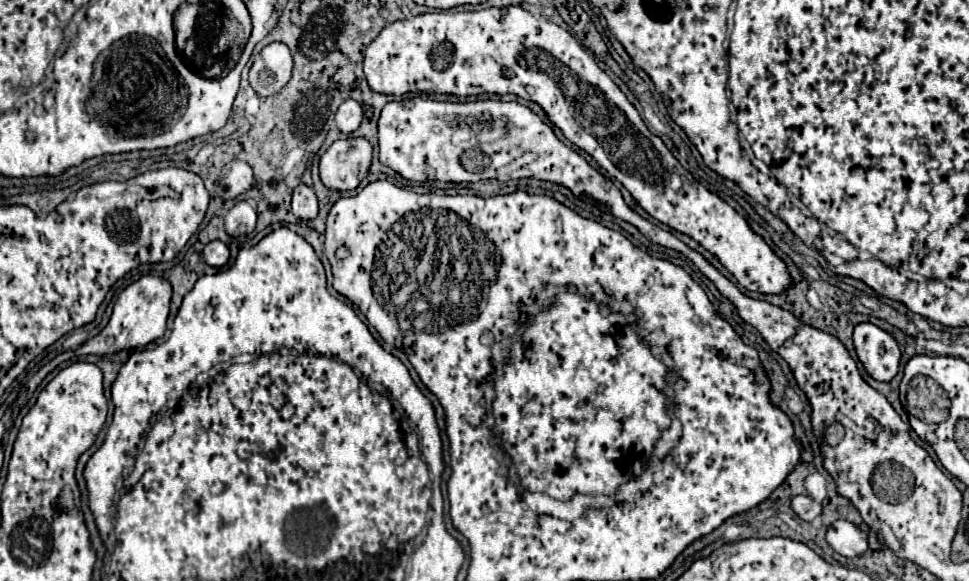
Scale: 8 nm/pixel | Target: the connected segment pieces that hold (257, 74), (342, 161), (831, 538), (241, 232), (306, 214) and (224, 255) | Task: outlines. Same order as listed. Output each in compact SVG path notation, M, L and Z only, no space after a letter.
M274 42L274 44L268 44L266 48L262 48L260 56L254 60L250 74L248 74L248 82L258 96L272 96L288 84L290 76L292 76L292 56L288 54L288 46Z
M366 138L336 140L320 158L320 180L326 188L350 192L368 174L372 146Z
M836 520L826 532L828 546L848 558L856 558L868 550L866 534L848 520Z
M240 200L236 202L226 218L224 218L224 228L226 228L226 234L238 238L238 236L246 236L254 230L256 226L256 208L252 202L248 200Z
M300 184L300 186L294 188L292 214L298 220L302 220L302 222L316 218L316 214L318 214L318 200L316 200L316 194L314 194L314 190L310 186Z
M214 240L214 242L206 244L202 254L204 254L206 264L208 266L214 266L214 268L222 268L228 262L228 258L230 258L228 246L224 242L220 242L220 240Z

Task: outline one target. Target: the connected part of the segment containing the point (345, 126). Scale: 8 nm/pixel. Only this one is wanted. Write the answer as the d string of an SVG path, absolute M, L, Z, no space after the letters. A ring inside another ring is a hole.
M344 100L336 112L336 126L344 134L352 134L362 122L362 106L356 100Z

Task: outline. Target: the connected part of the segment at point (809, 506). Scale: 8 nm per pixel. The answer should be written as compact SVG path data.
M794 496L790 502L790 508L806 522L812 522L822 514L822 506L814 502L810 496Z

